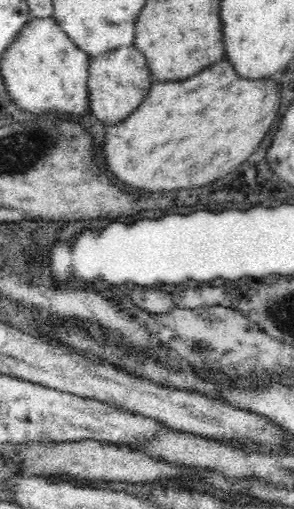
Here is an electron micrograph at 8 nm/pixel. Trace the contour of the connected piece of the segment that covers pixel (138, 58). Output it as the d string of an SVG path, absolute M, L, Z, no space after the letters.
M133 45L104 53L89 63L87 79L89 114L100 125L102 123L110 123L110 125L120 123L124 117L128 117L130 111L133 112L136 109L151 85L147 61Z

